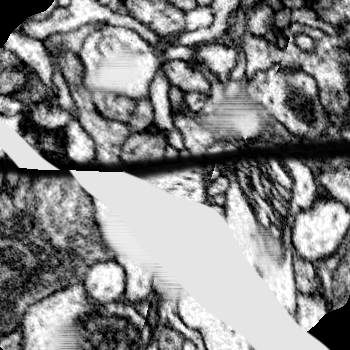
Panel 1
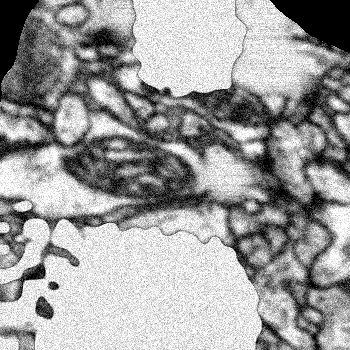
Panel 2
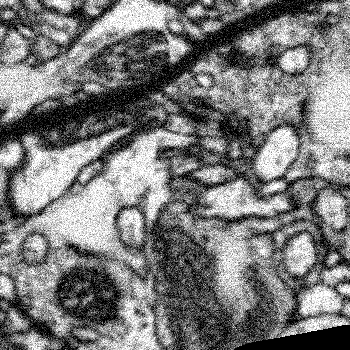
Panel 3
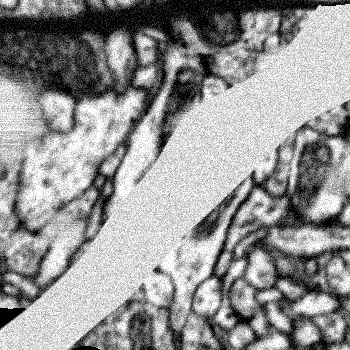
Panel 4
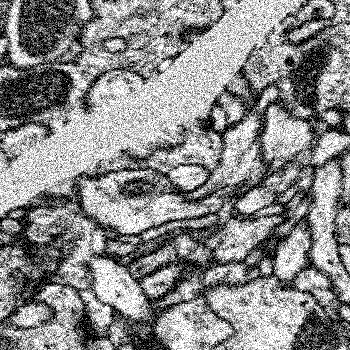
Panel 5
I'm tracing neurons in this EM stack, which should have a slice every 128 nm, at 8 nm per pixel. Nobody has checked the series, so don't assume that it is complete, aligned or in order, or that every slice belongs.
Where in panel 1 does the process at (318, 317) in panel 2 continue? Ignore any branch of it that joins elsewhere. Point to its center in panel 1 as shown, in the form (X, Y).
(8, 105)

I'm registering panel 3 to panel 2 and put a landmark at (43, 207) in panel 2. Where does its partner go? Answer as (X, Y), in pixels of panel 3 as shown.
(39, 218)

